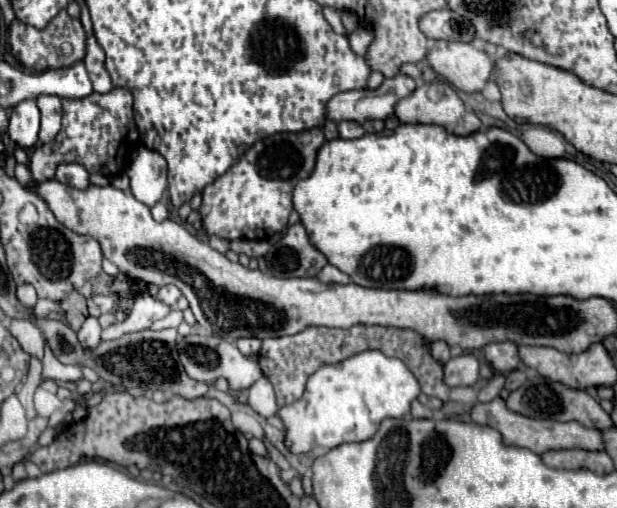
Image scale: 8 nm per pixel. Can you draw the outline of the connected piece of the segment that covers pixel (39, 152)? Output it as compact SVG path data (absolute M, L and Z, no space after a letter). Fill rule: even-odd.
M112 89L110 93L92 93L84 99L62 99L64 117L62 129L50 143L36 147L30 159L30 171L36 181L52 179L58 163L78 163L88 173L112 177L126 169L130 153L140 145L140 135L134 123L132 93L128 89Z

